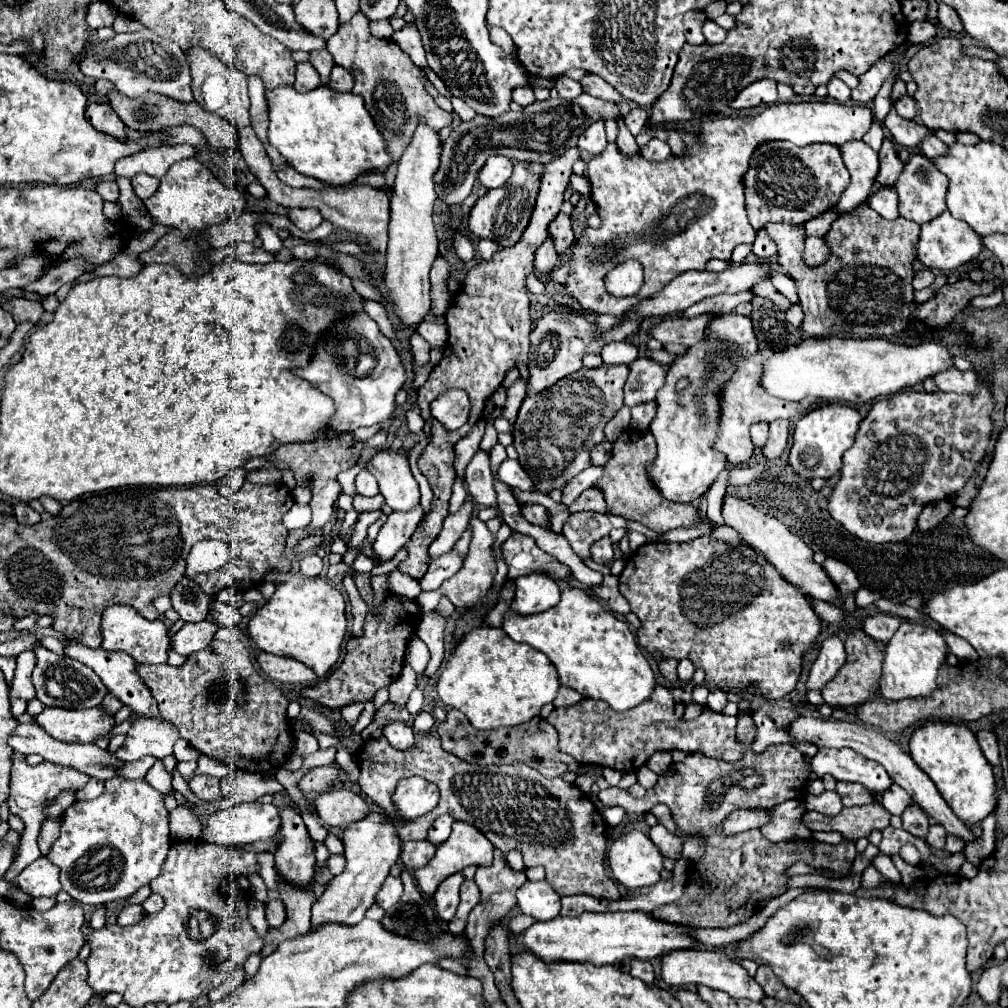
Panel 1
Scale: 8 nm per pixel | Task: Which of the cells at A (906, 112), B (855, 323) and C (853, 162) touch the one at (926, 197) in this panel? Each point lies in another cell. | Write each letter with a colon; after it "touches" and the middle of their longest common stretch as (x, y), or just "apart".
A: apart
B: touches (909, 220)
C: apart

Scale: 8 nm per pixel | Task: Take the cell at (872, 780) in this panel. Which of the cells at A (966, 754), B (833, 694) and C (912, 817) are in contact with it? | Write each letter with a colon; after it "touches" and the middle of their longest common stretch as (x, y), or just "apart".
A: apart
B: apart
C: apart

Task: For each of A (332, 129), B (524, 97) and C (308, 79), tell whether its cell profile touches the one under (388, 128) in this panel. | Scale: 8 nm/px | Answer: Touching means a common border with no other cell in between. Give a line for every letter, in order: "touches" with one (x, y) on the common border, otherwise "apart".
A: touches (375, 124)
B: apart
C: apart

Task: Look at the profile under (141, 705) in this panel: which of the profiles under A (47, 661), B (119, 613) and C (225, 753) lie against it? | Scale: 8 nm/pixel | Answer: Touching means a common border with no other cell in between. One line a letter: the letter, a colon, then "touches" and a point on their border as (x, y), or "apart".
A: touches (91, 669)
B: touches (120, 651)
C: touches (149, 690)

